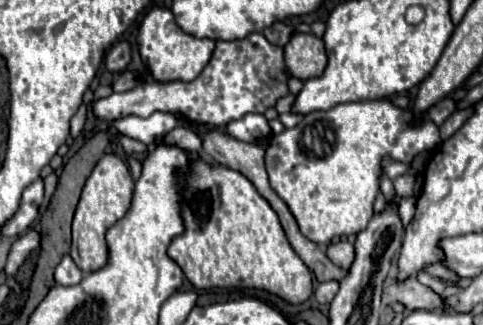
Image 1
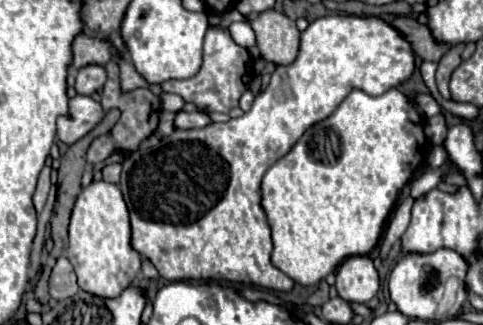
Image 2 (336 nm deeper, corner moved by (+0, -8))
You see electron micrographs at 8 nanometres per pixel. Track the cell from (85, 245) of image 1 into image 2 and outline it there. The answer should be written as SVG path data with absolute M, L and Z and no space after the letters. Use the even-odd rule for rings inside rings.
M104 180L88 184L72 210L70 242L64 252L76 270L80 288L102 298L114 298L128 288L140 270L140 254L132 248L130 240L130 218L120 188Z

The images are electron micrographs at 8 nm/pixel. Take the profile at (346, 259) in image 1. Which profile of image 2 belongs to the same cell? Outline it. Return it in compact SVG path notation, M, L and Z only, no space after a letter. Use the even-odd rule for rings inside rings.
M350 256L336 272L336 288L346 302L368 302L380 288L380 276L370 256Z

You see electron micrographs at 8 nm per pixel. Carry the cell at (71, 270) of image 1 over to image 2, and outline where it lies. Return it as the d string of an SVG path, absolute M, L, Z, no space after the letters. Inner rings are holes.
M66 256L58 258L56 266L52 268L48 284L50 284L50 296L56 298L56 300L70 298L70 296L74 296L78 292L78 282L76 282L74 268L68 262Z

